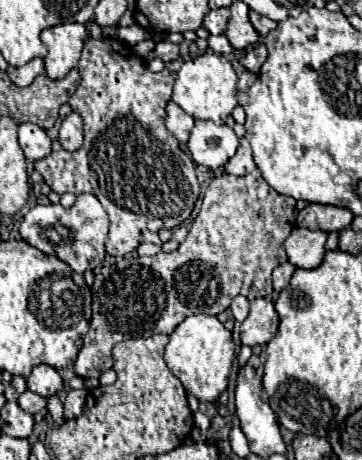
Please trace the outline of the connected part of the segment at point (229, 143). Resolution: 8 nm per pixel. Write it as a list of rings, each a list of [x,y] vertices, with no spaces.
[[[195,120],[187,148],[195,164],[203,164],[211,170],[223,168],[227,160],[237,152],[239,140],[227,124],[213,124],[211,120]]]

